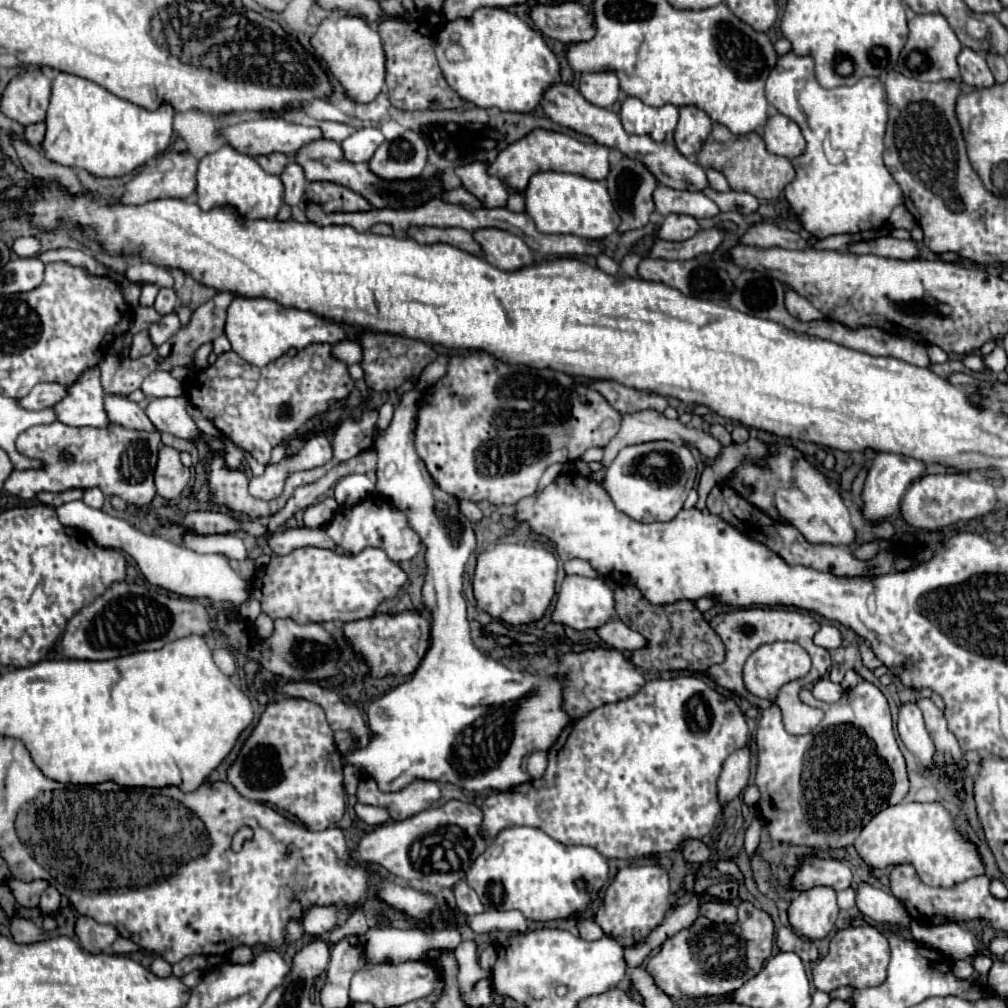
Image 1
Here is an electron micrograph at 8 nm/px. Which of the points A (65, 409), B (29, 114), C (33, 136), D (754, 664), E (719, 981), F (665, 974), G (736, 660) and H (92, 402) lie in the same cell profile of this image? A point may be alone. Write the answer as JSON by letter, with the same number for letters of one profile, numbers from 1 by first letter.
{"A":1,"B":2,"C":3,"D":4,"E":5,"F":5,"G":6,"H":1}

